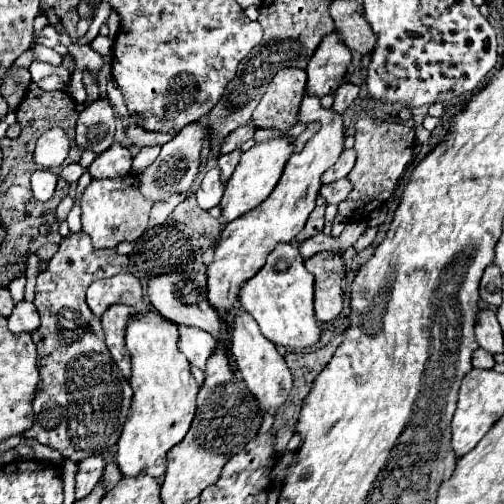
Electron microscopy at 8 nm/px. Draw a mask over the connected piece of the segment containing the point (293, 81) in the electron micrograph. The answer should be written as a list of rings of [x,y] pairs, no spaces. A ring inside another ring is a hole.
[[[281,69],[269,83],[263,99],[253,111],[253,123],[259,129],[287,131],[295,125],[299,103],[305,95],[307,75],[303,69]]]

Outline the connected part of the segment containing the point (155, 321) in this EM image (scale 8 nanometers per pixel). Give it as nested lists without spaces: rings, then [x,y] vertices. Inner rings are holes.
[[[155,309],[133,315],[125,331],[125,345],[131,353],[131,387],[133,399],[129,417],[117,441],[115,461],[123,475],[149,473],[161,477],[165,473],[165,455],[189,431],[195,417],[195,399],[199,385],[191,373],[187,357],[177,349],[179,327],[161,317]]]

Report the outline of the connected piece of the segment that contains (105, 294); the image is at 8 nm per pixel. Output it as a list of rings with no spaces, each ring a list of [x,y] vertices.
[[[119,273],[111,279],[93,281],[87,289],[87,305],[89,309],[101,317],[109,305],[135,305],[141,299],[141,283],[131,273]]]

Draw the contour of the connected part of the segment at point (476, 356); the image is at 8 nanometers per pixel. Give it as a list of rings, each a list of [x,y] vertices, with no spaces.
[[[477,349],[473,353],[473,367],[481,367],[481,369],[493,369],[495,359],[491,353],[487,353],[485,349]]]

